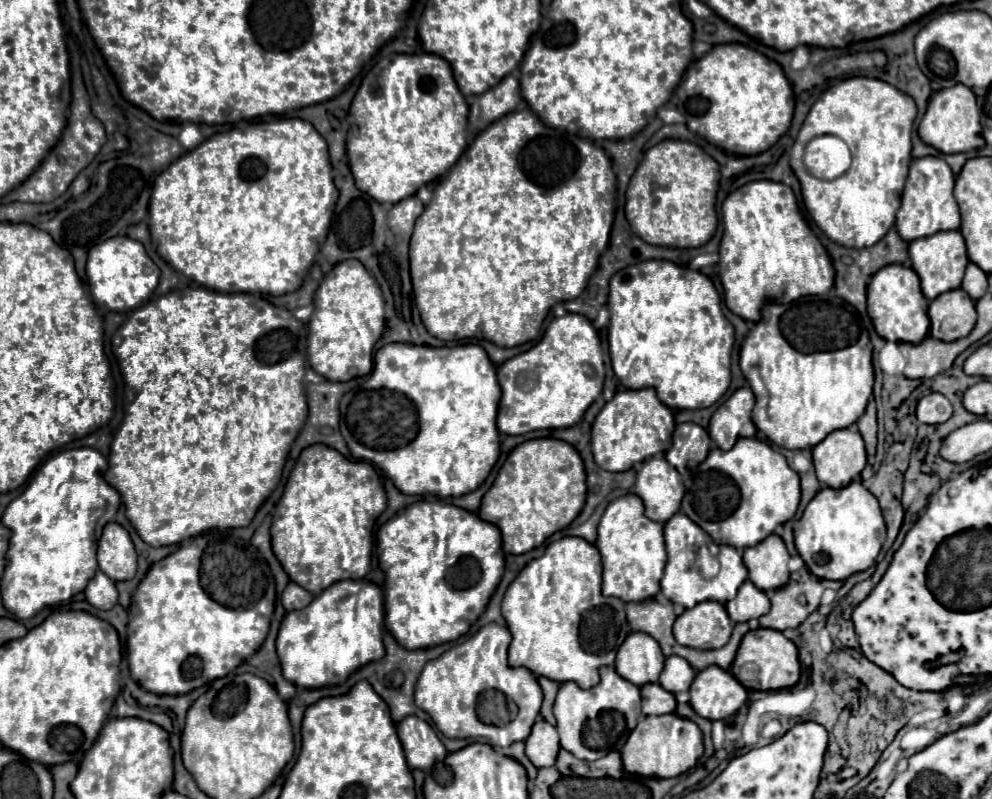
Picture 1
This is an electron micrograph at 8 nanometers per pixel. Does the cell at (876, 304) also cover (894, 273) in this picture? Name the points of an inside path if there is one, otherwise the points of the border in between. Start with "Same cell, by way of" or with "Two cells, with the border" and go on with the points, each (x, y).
Same cell, by way of (884, 298)

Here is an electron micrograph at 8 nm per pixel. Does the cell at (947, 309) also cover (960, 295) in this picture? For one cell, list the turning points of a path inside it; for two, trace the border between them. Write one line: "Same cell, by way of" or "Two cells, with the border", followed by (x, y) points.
Same cell, by way of (955, 305)

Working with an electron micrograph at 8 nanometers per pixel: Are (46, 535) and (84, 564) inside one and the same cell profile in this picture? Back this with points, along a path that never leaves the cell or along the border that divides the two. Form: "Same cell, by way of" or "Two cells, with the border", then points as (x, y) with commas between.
Same cell, by way of (64, 550)

